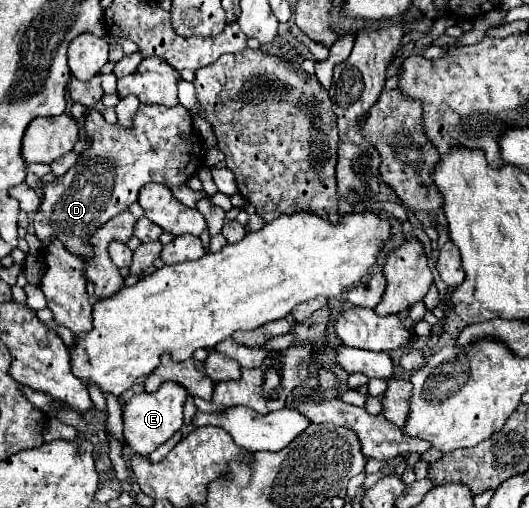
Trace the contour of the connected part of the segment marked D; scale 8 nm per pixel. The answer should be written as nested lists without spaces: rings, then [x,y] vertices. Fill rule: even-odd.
[[[157,104],[139,106],[133,124],[135,128],[129,132],[119,124],[107,124],[99,110],[87,114],[85,130],[93,138],[91,148],[79,154],[75,166],[65,176],[43,186],[41,208],[33,218],[35,234],[45,250],[49,240],[57,238],[81,258],[91,258],[89,234],[137,202],[141,186],[157,182],[173,188],[185,184],[203,166],[203,142],[197,138],[191,116],[181,104],[173,108]]]

